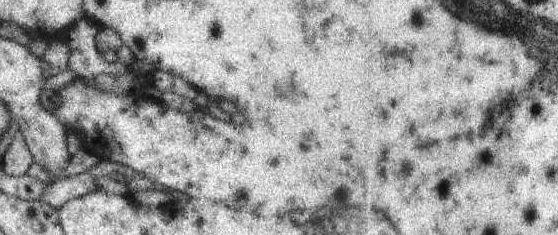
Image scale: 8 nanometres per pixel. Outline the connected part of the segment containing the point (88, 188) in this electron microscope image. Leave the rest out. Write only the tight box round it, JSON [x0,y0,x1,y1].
[41,172,99,210]

